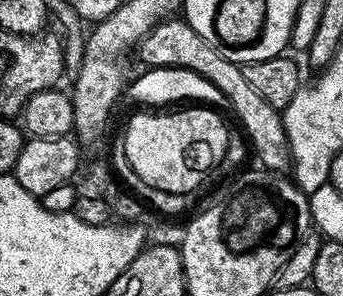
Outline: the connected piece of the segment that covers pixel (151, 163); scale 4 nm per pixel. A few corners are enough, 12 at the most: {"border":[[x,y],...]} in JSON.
{"border":[[208,106],[137,112],[122,133],[134,174],[195,193],[230,128]]}

